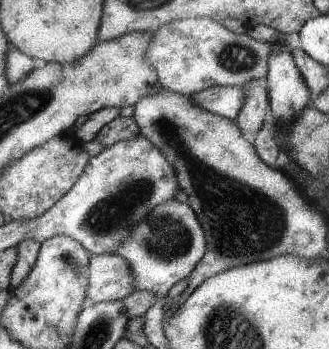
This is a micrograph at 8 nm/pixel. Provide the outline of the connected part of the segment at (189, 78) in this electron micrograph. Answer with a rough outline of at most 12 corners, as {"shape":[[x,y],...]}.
{"shape":[[211,17],[159,29],[148,59],[192,96],[267,78],[273,43]]}

